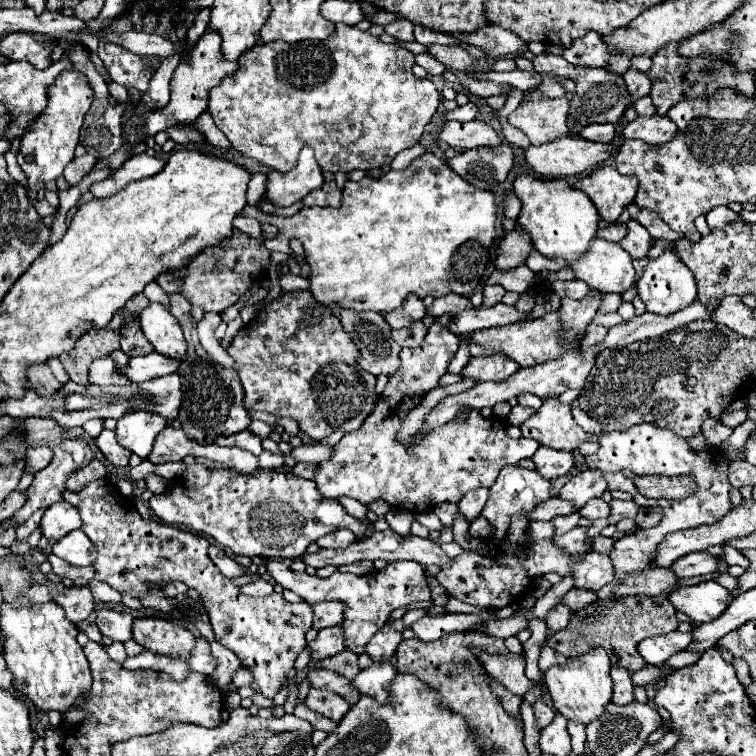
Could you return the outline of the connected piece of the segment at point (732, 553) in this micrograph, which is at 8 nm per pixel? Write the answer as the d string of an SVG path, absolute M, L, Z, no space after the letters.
M728 544L723 545L724 557L728 566L738 565L744 569L748 569L750 566L750 561L741 552L731 548Z

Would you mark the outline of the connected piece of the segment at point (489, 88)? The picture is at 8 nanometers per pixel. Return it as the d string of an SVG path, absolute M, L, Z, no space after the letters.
M457 72L457 78L461 80L461 84L475 96L479 98L487 98L487 96L495 96L495 94L509 94L513 88L505 86L505 84L495 84L495 82L479 82L469 78L465 72Z

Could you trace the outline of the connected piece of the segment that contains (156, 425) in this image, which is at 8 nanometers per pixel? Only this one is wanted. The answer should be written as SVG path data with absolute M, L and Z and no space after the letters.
M131 412L117 422L115 434L117 434L117 442L123 448L139 454L141 458L147 458L147 454L153 448L153 440L165 426L167 426L167 420L159 414Z

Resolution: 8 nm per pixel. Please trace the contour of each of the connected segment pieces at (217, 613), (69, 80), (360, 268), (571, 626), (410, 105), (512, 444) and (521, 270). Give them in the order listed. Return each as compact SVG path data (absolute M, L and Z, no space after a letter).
M105 478L91 480L81 492L65 490L63 500L77 506L85 534L97 544L97 562L91 568L77 568L57 556L49 556L47 560L51 562L53 572L71 578L75 586L87 586L91 580L101 580L131 598L145 596L149 584L163 588L173 580L187 582L189 588L195 588L201 594L215 630L215 640L237 652L243 666L253 672L255 684L263 696L273 698L279 692L287 672L293 668L293 660L301 652L301 646L305 646L305 632L311 628L313 620L311 604L291 604L275 592L265 598L241 594L239 588L209 560L207 538L151 518L141 518L135 508L131 510L131 500L121 498L121 492L113 484L105 484Z
M63 70L57 80L49 86L49 100L45 112L37 116L35 124L25 130L21 136L21 150L17 156L19 166L27 174L29 180L29 196L33 200L45 198L45 184L55 182L63 174L63 168L73 160L75 146L79 144L79 130L83 126L83 118L93 102L93 88L83 72L77 70Z
M427 152L423 156L419 156L417 160L411 162L409 168L401 170L401 172L393 172L389 170L387 174L383 174L379 180L375 178L361 178L359 182L347 182L345 184L347 188L343 190L343 200L341 200L341 206L339 208L319 208L319 206L313 206L313 208L303 208L299 210L295 216L291 218L281 218L277 216L275 224L279 228L279 232L285 232L287 238L299 238L303 242L303 248L305 248L305 262L309 264L311 268L311 274L309 274L309 290L315 298L315 302L319 306L325 308L327 314L331 316L339 316L337 310L357 310L357 312L363 312L363 310L375 310L379 314L387 314L387 312L393 312L395 308L401 306L401 302L405 300L405 296L409 292L417 294L419 298L425 298L425 296L433 296L433 298L439 298L439 296L445 296L449 292L455 292L455 294L461 294L461 296L469 296L473 294L473 290L479 286L481 282L481 276L483 276L483 270L487 266L487 260L489 260L489 252L491 252L491 244L497 236L497 228L495 228L495 218L497 218L497 206L495 206L495 196L491 192L485 192L485 190L477 190L473 188L469 182L465 182L461 176L457 176L441 158L437 158L435 154Z
M623 596L623 598L603 598L595 600L587 608L573 612L565 630L557 632L547 640L547 646L565 654L567 658L579 656L591 648L605 648L611 658L611 666L621 666L627 670L643 668L643 658L637 654L637 644L643 638L669 634L677 630L679 622L675 618L675 608L665 596Z
M337 24L335 34L323 42L269 42L247 50L239 58L237 72L211 90L207 112L235 150L279 172L297 166L303 146L313 146L321 170L331 174L389 166L401 150L419 144L425 124L441 102L431 80L413 76L413 64L413 52L397 44L385 44L355 26Z
M433 324L423 340L421 346L417 348L403 348L401 350L401 370L389 378L389 384L377 402L373 414L365 420L365 424L351 434L345 434L343 440L335 446L335 454L329 462L323 462L319 472L315 474L315 484L321 496L325 498L341 498L341 496L351 496L359 500L361 504L369 504L375 500L385 500L389 506L399 508L399 510L409 510L413 514L425 512L433 508L435 504L441 502L459 502L469 490L473 488L491 488L497 480L497 474L501 468L509 464L519 464L523 458L531 458L539 444L529 438L519 438L513 440L505 432L505 420L499 418L499 422L491 422L491 418L481 418L477 410L467 410L459 418L447 422L441 428L435 428L427 438L423 438L419 444L397 444L395 434L405 420L405 416L413 408L413 398L429 392L439 384L439 378L447 372L449 362L453 360L455 352L459 348L459 338L449 332L449 328L441 324Z
M525 264L513 268L513 270L507 270L507 272L499 272L495 270L485 284L499 284L503 286L505 290L513 290L513 292L519 292L523 294L525 290L529 290L535 282L535 272L531 272Z

